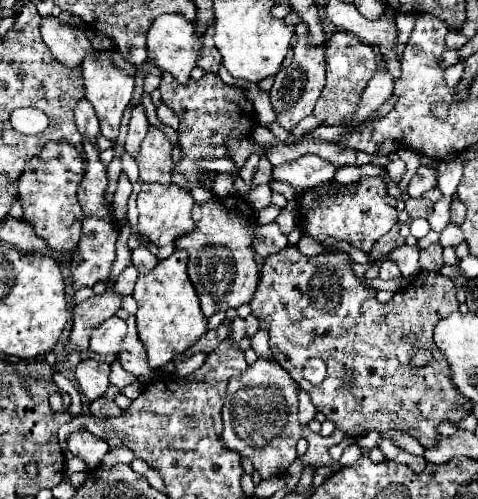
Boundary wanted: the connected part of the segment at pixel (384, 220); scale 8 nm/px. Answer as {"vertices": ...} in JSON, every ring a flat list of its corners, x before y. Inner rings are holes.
{"vertices":[[361,178,353,184,339,184,335,180,323,182,321,186,309,188,299,198,299,228,303,236,323,244,327,238,347,242,365,254,371,252,373,244,397,224,399,212,385,202,387,186,381,178]]}

